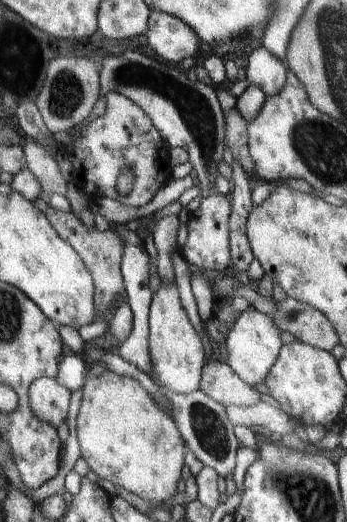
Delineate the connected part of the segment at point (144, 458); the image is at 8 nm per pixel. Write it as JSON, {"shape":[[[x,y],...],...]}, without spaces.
{"shape":[[[106,370],[101,376],[99,375],[86,381],[84,398],[82,399],[82,405],[80,405],[79,410],[76,433],[78,434],[80,452],[82,452],[81,458],[86,461],[90,470],[92,470],[99,478],[110,481],[114,486],[120,485],[120,487],[132,492],[144,501],[156,501],[159,505],[178,494],[177,488],[180,479],[182,479],[181,472],[185,464],[185,442],[176,428],[175,421],[167,415],[166,411],[158,407],[154,399],[150,398],[150,395],[146,393],[143,386],[138,383],[137,380],[131,379],[130,377],[120,376],[112,371]]]}

